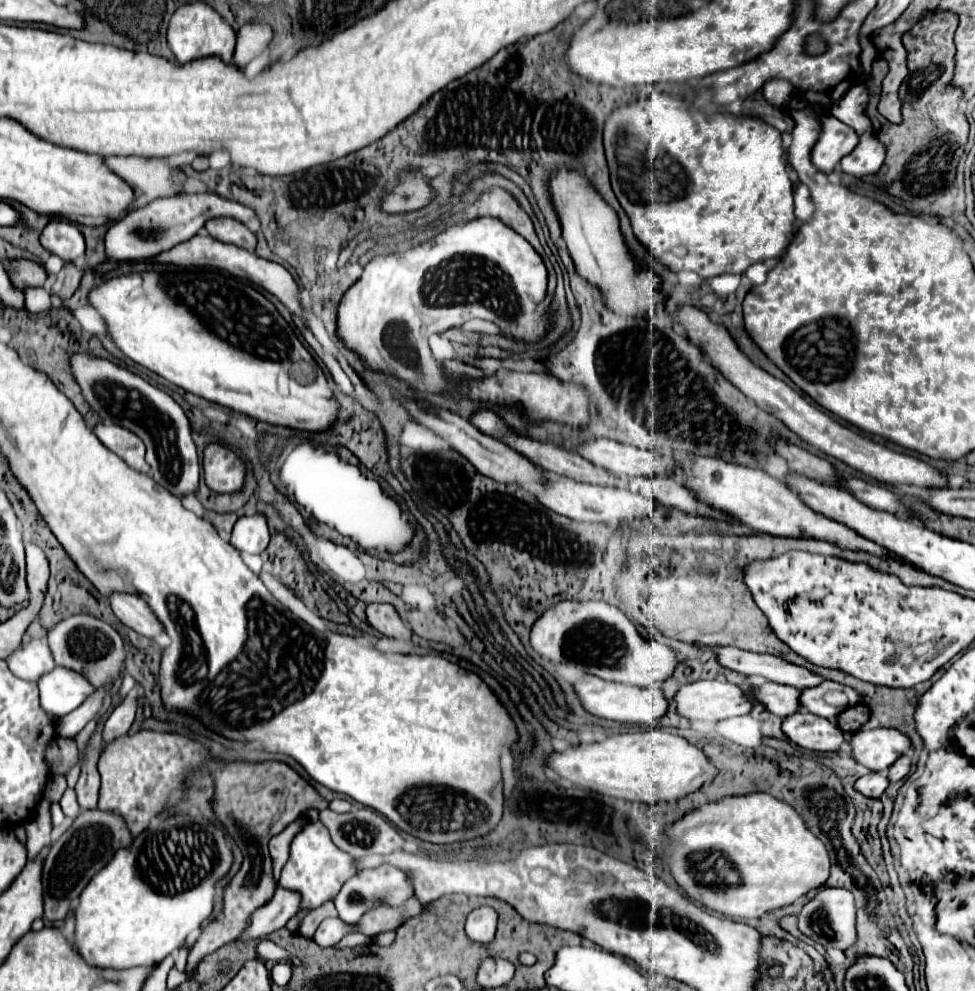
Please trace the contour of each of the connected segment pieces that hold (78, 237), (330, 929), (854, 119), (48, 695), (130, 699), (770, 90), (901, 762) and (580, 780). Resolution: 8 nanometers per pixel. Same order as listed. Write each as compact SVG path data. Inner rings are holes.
M50 221L40 235L40 243L48 253L60 257L64 263L76 263L84 259L84 237L70 221Z
M324 919L314 935L314 941L324 947L336 945L344 935L350 933L350 927L342 919Z
M854 83L844 93L844 97L838 99L836 105L832 105L830 113L848 127L852 127L858 135L862 135L866 131L872 131L870 119L864 113L866 103L868 103L868 89L862 83Z
M56 667L54 671L46 673L40 681L40 703L48 715L62 717L78 709L88 695L96 691L96 687L80 673Z
M134 687L122 701L122 705L118 705L114 709L114 713L110 715L110 719L104 725L104 745L108 745L112 739L128 733L128 729L134 723L136 717L136 709L138 709L138 699L140 699L140 687Z
M770 79L766 83L766 99L774 105L788 103L792 91L794 91L794 85L790 81L784 81L784 79Z
M902 755L902 757L890 767L890 771L888 771L888 779L890 779L892 783L904 779L904 777L910 773L910 765L912 765L912 759L910 759L908 755Z
M660 729L618 733L600 743L576 745L570 751L550 755L548 767L570 783L590 787L602 795L644 801L648 805L656 805L658 801L678 801L696 793L706 783L712 783L718 773L700 747Z

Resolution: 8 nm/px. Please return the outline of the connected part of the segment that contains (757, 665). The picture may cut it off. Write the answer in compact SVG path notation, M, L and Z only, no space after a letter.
M714 647L714 651L720 659L720 665L744 675L762 675L770 681L800 687L800 689L816 687L824 681L822 675L812 673L810 669L794 665L776 655L752 653L738 647Z

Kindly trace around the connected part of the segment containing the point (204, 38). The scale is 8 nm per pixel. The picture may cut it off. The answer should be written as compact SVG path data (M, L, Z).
M194 1L194 3L180 5L174 11L170 25L168 25L168 45L178 63L188 63L192 59L200 59L200 57L208 57L208 55L218 55L228 63L234 53L236 33L226 23L226 19L222 19L218 15L218 11L214 11L208 3Z

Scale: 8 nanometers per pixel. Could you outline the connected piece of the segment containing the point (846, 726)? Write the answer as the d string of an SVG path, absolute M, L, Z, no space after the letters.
M856 705L838 717L838 725L846 733L856 733L868 719L870 719L870 709L866 705Z

